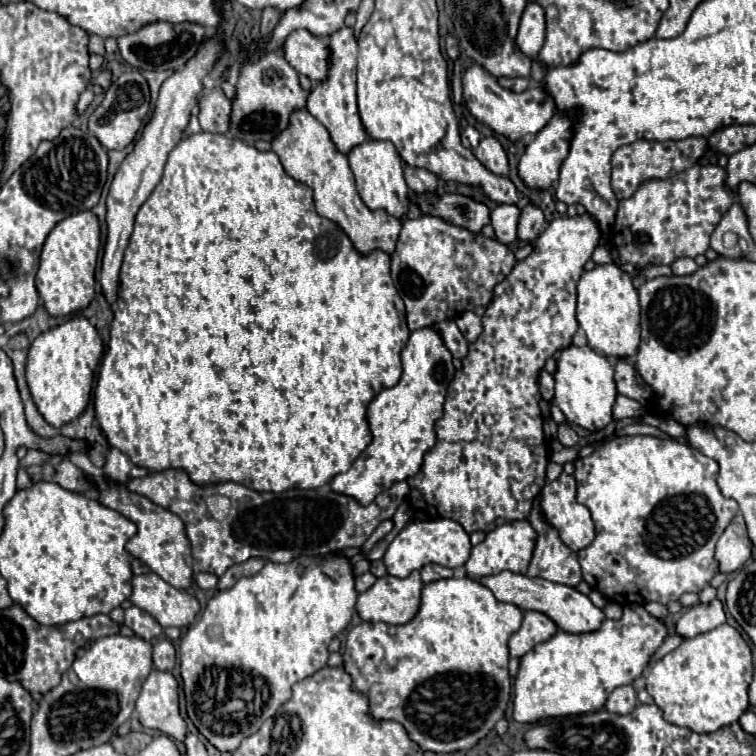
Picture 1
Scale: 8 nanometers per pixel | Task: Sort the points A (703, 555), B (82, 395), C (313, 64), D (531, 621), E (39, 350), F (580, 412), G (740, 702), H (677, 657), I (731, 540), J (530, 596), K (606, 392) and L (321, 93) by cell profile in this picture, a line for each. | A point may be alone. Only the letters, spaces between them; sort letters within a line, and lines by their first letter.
A
B E
C
D
F K
G H
I
J
L

